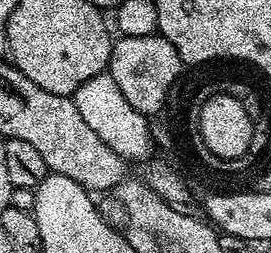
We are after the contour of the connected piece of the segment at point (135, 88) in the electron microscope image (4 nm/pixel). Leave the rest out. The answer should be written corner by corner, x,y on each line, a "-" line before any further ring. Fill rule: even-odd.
160,34
148,37
128,37
127,35
113,40
114,48
110,54
108,74
116,85
120,85
120,93
124,93
124,101
132,105
142,115
153,117
161,112
166,105
166,99
175,90
174,82
178,74
184,70
182,59
176,53
172,41

